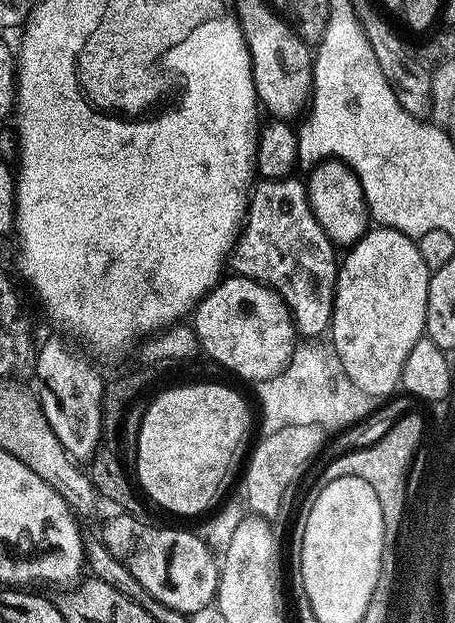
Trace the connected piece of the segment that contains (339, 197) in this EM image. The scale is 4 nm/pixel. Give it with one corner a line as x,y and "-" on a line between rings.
334,158
322,159
310,173
306,190
315,218
330,242
339,248
351,248
368,231
371,222
365,193
357,174
341,159

